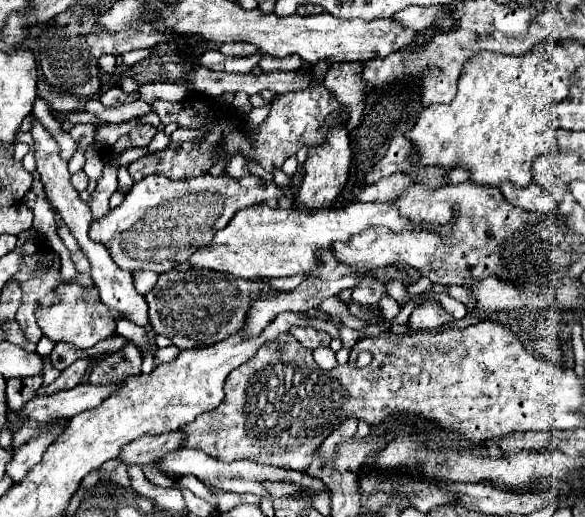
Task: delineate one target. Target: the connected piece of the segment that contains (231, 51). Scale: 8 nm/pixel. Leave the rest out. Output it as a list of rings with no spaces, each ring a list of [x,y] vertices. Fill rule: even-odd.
[[[223,43],[217,47],[217,51],[227,57],[251,57],[253,53],[259,51],[259,47],[251,43]]]

